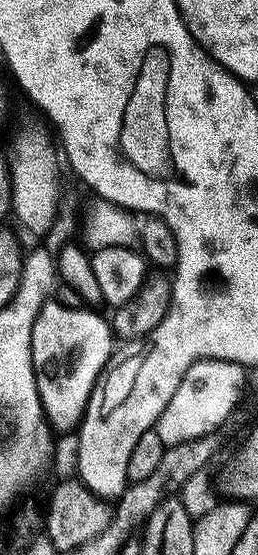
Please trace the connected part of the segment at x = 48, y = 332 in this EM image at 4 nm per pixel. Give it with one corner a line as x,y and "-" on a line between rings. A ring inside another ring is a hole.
54,300
44,303
34,320
31,335
31,353
33,354
35,382
38,388
39,401
42,402
44,417
48,425
56,432
74,431
82,423
86,415
90,399
98,385
98,378
108,367
112,359
113,342
115,336
110,323
99,316
100,313
87,308
67,308
-
67,311
67,324
63,324
63,312
-
37,320
51,320
51,324
39,324

